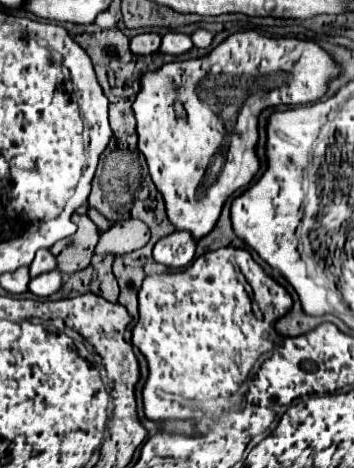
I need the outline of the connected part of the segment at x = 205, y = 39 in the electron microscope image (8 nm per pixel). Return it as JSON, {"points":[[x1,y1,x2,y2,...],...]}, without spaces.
{"points":[[197,29,197,31,191,35,191,39,193,39,195,47,207,49,207,47,211,45,211,41,213,41,213,33,209,33,209,31,205,31,205,29]]}

